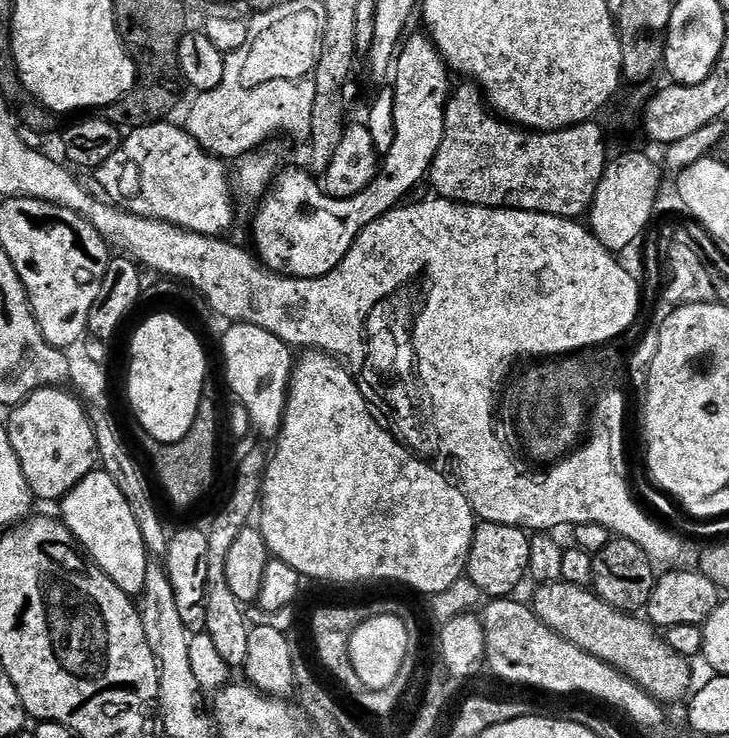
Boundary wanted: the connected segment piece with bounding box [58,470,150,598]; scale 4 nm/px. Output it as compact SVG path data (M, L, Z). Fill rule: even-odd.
M103 470L91 472L89 476L82 478L82 482L78 482L78 486L74 486L74 490L70 490L68 496L59 501L58 508L62 523L69 528L73 538L79 542L81 549L87 553L92 563L97 564L128 596L139 597L146 586L146 562L150 558L150 553L144 545L142 530L139 529L130 501L118 488L114 479L110 478L110 474Z

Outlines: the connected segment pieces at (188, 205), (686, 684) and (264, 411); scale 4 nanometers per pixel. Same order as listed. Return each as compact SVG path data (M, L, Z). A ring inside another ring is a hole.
M153 122L142 128L131 129L121 139L120 148L114 150L114 154L106 158L102 166L94 169L94 176L105 192L101 193L125 212L145 216L147 220L161 220L194 234L223 237L224 231L232 224L234 184L229 169L227 172L224 169L227 168L225 161L206 151L181 125L179 128L176 124L168 123L172 122Z
M563 579L539 585L535 590L537 592L530 599L530 607L542 623L583 652L617 668L655 700L683 701L693 691L689 657L678 655L647 619L635 620L627 616L627 611L612 608L596 592L568 584Z
M232 322L227 327L220 348L224 351L224 376L228 379L228 388L248 407L249 418L257 424L255 435L275 438L280 435L280 421L284 418L284 405L294 367L293 349L282 338L270 334L270 330L262 330L262 326Z

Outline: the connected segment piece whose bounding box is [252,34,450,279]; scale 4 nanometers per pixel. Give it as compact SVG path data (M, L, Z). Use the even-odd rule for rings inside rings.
M409 35L394 60L394 142L379 165L378 174L358 194L343 200L329 196L310 171L281 171L272 181L252 224L259 263L281 276L318 278L330 274L354 246L364 227L405 199L404 195L429 175L442 146L444 108L448 104L450 70L432 43L431 35Z

